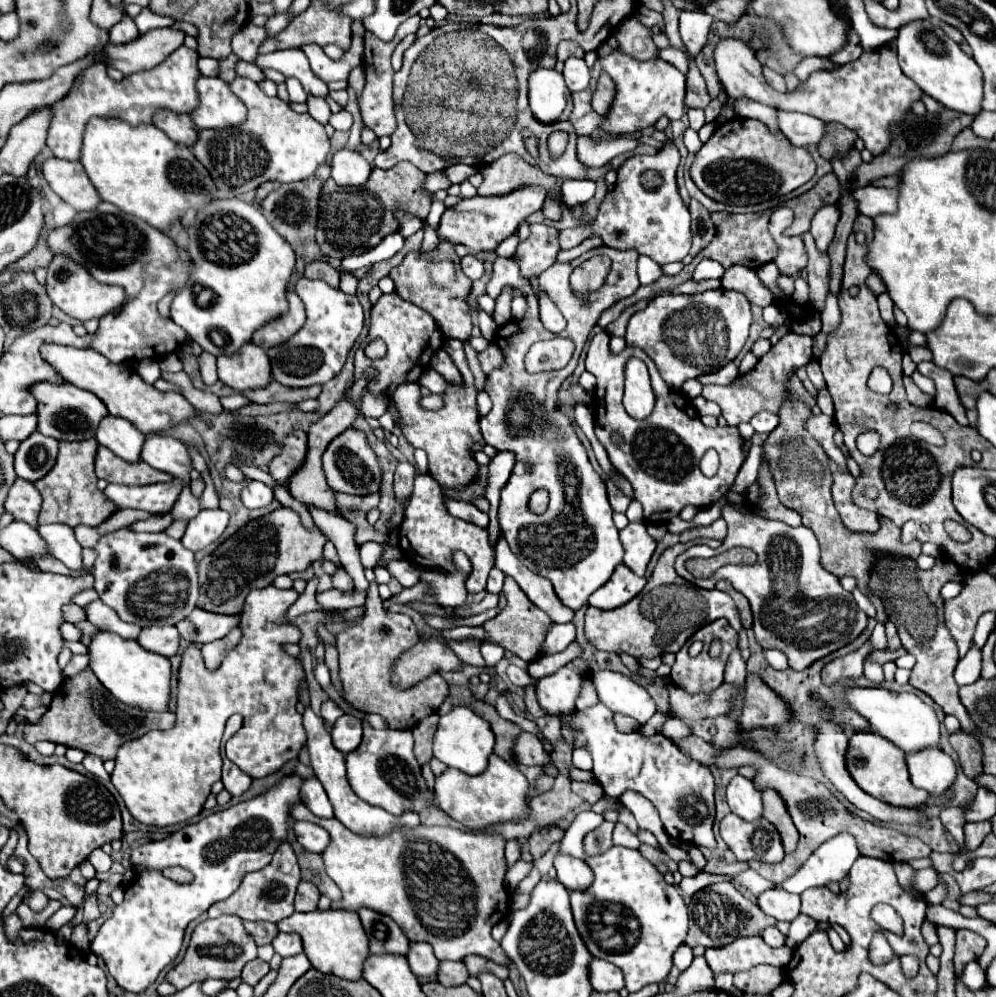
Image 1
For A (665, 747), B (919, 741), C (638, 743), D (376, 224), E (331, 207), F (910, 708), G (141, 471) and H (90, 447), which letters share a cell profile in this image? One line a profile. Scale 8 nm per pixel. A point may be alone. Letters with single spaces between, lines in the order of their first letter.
A C
B F
D E
G
H

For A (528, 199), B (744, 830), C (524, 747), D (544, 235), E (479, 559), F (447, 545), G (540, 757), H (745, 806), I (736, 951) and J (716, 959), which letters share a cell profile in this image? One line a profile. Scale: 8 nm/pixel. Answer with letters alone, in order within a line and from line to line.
A
B
C G
D
E F
H
I J

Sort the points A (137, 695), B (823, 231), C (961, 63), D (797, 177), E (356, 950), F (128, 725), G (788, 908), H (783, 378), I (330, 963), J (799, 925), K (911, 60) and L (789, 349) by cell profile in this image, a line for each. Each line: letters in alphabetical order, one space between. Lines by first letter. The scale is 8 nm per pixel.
A
B
C K
D
E I
F
G
H L
J

